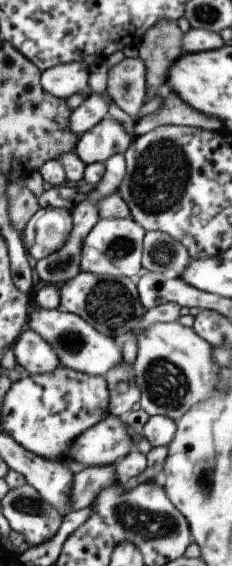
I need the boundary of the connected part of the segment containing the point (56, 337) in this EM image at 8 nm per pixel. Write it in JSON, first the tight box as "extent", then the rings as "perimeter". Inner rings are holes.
{"extent":[26,309,122,375],"perimeter":[[[33,309],[26,319],[27,329],[37,332],[56,353],[61,366],[87,375],[105,375],[111,367],[122,361],[121,354],[112,337],[99,333],[78,315],[55,309]]]}

